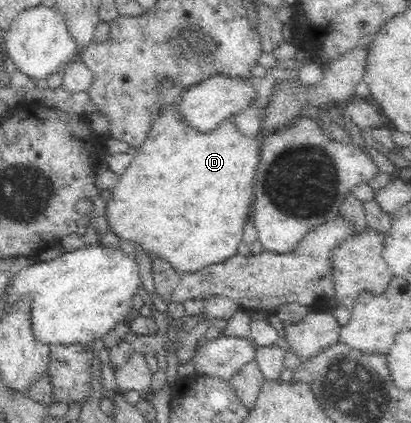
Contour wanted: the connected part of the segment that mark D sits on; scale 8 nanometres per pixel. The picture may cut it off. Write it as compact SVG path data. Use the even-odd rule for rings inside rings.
M164 112L161 114L152 128L148 130L148 136L146 140L137 148L133 159L130 161L128 168L119 175L119 179L111 190L111 196L106 206L106 218L111 230L118 237L126 239L133 244L140 243L144 248L146 254L150 257L150 260L154 258L161 258L161 260L168 260L168 263L179 273L186 274L186 272L198 272L202 268L207 268L212 264L219 264L225 262L229 257L234 256L237 253L238 246L243 242L243 227L244 224L250 219L252 213L252 207L254 202L254 176L256 176L256 170L258 170L258 164L260 164L260 148L262 147L262 139L258 137L258 134L244 135L244 132L240 131L240 128L236 127L236 124L232 123L232 120L223 120L216 128L204 132L198 131L198 129L188 125L188 121L180 119L180 115L176 112Z

